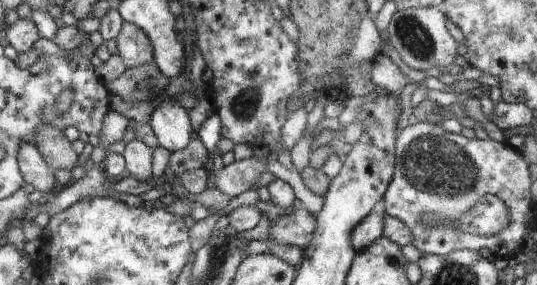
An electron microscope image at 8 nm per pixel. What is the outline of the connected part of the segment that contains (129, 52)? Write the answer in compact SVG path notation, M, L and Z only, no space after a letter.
M124 21L120 34L115 39L118 54L128 69L132 65L144 65L154 61L151 42L139 26Z

